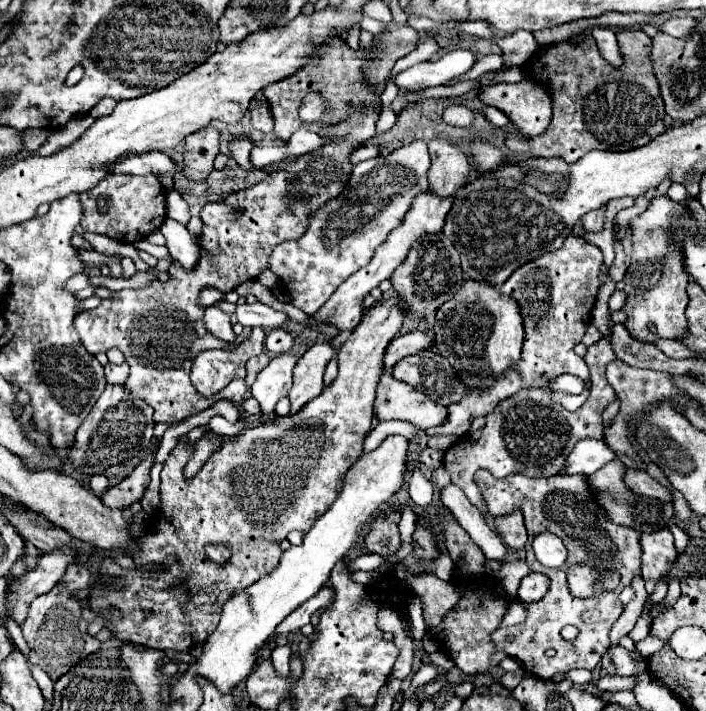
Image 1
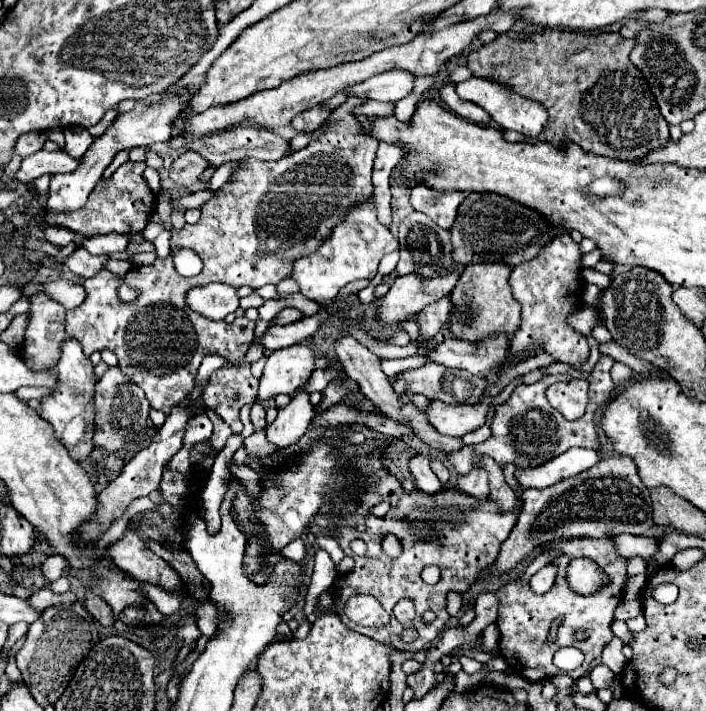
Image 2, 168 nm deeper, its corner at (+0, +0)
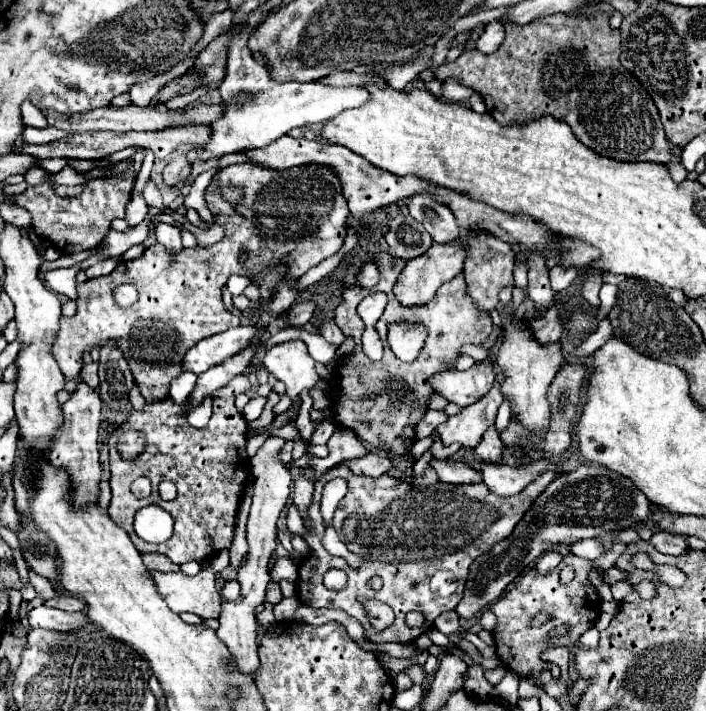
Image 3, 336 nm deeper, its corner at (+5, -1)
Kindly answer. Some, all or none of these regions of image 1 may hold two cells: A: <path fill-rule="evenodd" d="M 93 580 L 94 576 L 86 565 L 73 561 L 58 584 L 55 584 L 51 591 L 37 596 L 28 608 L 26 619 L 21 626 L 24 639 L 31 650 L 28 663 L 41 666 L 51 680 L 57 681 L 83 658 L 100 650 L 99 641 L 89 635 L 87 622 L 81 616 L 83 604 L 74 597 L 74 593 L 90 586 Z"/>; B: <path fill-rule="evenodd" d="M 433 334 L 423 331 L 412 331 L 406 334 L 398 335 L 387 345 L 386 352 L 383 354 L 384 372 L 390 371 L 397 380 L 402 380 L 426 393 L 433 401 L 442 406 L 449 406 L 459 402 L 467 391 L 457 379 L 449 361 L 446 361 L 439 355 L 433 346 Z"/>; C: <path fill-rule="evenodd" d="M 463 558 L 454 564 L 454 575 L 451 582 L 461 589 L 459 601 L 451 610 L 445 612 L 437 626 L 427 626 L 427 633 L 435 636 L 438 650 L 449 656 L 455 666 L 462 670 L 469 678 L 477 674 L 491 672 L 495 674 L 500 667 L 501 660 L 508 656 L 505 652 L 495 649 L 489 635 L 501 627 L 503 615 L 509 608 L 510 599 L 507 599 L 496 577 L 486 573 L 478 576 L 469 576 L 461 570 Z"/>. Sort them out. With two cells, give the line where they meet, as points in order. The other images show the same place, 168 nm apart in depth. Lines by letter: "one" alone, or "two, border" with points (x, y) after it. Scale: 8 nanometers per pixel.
A: one
B: two, border (431, 347), (399, 359), (392, 366), (391, 371)
C: one

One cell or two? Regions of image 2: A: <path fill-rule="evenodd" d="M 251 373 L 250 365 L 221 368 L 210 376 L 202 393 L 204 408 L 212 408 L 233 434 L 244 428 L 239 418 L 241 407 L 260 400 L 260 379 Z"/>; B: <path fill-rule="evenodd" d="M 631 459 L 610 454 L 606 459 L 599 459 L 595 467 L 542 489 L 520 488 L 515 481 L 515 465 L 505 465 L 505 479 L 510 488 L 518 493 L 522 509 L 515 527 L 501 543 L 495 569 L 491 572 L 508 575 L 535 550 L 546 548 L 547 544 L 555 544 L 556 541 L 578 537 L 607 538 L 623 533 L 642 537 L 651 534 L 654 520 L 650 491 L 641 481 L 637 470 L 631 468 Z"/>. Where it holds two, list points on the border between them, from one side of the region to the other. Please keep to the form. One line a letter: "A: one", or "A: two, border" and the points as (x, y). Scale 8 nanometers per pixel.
A: one
B: one

